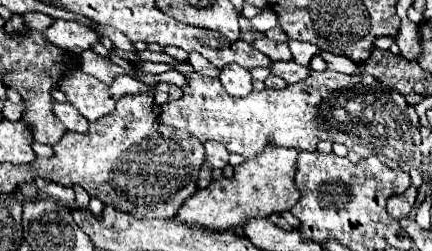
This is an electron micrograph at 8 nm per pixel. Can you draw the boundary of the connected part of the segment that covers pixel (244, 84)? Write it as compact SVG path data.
M227 65L223 67L219 81L223 83L225 91L235 97L243 97L251 93L251 73L239 65Z

